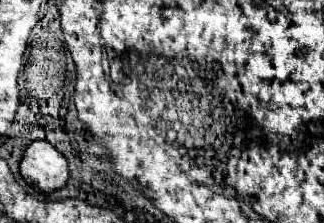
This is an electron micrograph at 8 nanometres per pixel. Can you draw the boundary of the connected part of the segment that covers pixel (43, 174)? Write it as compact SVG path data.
M35 140L25 148L19 172L31 188L39 188L43 192L63 188L69 178L67 160L45 140Z

